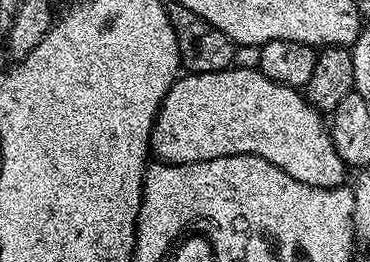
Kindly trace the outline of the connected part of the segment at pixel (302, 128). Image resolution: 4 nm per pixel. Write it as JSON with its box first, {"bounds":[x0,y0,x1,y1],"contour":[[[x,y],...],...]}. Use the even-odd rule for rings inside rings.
{"bounds":[151,69,349,190],"contour":[[[238,69],[221,72],[190,72],[176,77],[171,83],[165,100],[159,105],[159,115],[155,117],[151,133],[151,150],[160,163],[168,166],[177,164],[193,164],[210,161],[213,158],[225,158],[238,154],[261,156],[261,160],[269,160],[281,172],[293,176],[301,184],[320,186],[328,190],[331,186],[344,185],[349,167],[337,156],[337,148],[333,146],[331,131],[324,115],[310,106],[306,97],[296,87],[277,84],[269,80],[260,70]]]}

